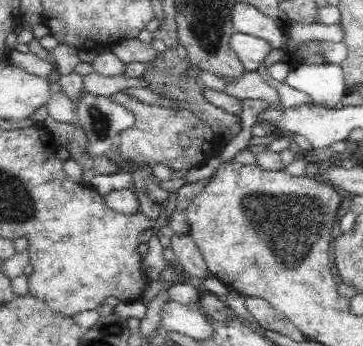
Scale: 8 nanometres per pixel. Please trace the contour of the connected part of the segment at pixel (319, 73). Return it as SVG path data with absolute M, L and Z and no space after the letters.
M339 64L291 65L283 82L307 92L315 105L325 108L340 106L341 97L346 94L344 71Z

